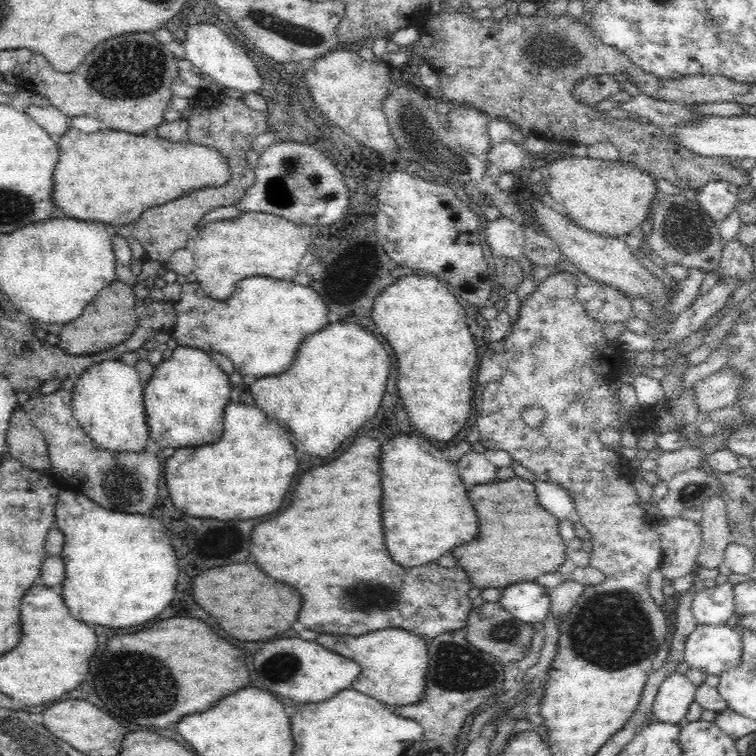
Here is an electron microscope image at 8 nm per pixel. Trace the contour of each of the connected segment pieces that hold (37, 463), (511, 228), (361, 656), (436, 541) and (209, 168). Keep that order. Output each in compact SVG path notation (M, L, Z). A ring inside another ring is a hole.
M21 406L10 416L6 430L5 454L43 474L48 474L50 470L46 441Z
M504 215L488 222L485 238L494 257L518 258L523 253L523 226Z
M386 628L351 637L348 635L319 634L316 643L354 660L362 669L360 676L352 682L352 689L367 694L389 706L406 706L422 700L426 692L426 670L428 670L427 641L417 634L401 628Z
M396 436L382 448L382 520L386 546L392 560L402 568L414 568L422 564L436 562L446 552L454 550L460 544L470 542L478 534L478 518L474 508L468 502L468 490L464 486L456 464L444 458L430 442L418 436Z
M69 127L58 144L58 162L54 172L54 203L62 208L64 214L84 221L102 221L114 226L128 226L138 217L152 208L189 194L192 190L220 187L232 178L230 165L226 157L218 150L196 144L188 140L171 141L154 136L122 132L121 130L102 128L98 132L83 133Z

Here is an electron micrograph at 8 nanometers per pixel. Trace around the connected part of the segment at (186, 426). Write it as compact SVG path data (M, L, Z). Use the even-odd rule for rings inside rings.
M178 345L168 360L162 360L144 386L144 412L148 432L162 448L202 446L222 438L224 408L231 401L233 385L212 355L194 346Z

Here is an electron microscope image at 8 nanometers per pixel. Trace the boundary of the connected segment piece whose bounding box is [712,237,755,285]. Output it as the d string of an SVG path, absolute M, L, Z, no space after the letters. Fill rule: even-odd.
M737 237L725 243L722 251L720 264L712 270L714 273L718 273L716 280L721 281L726 277L736 277L740 284L748 284L752 280L750 275L755 259L752 251L744 248Z

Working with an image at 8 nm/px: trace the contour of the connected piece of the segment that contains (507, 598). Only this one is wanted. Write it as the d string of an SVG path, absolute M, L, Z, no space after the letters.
M520 582L502 590L498 603L516 619L540 627L550 613L550 590L536 582Z

